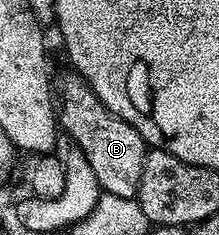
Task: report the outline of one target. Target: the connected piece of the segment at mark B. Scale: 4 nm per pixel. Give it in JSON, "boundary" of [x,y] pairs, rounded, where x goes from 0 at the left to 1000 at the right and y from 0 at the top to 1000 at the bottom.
{"boundary":[[[324,319],[292,345],[265,396],[292,409],[292,451],[265,464],[265,532],[301,570],[329,579],[324,613],[370,634],[397,689],[429,719],[447,779],[475,821],[616,843],[630,779],[648,779],[648,711],[667,694],[680,621],[630,574],[594,523],[521,489],[447,421],[447,404],[361,319]]]}

